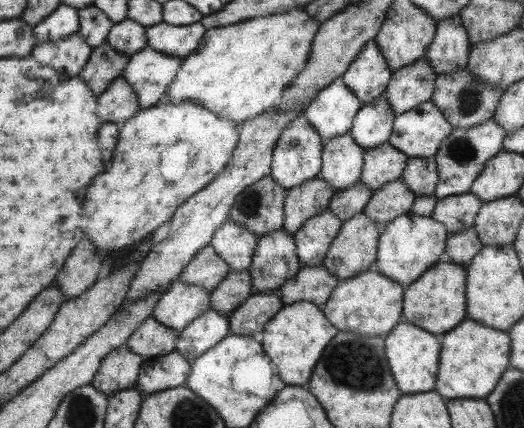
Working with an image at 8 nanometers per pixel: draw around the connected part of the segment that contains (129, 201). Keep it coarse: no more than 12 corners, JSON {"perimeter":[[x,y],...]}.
{"perimeter":[[158,101],[119,126],[82,233],[154,233],[223,171],[236,123]]}

